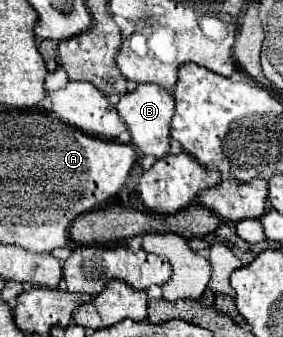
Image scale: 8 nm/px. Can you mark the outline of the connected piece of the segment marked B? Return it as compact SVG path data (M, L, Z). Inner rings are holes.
M138 85L134 91L124 93L116 105L118 115L126 123L132 143L144 153L152 155L154 159L162 159L168 155L170 149L170 119L174 113L174 99L172 95L158 87L158 85Z

